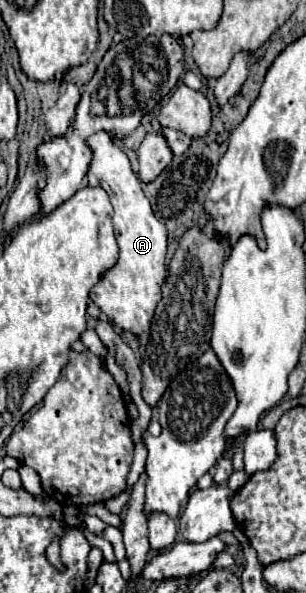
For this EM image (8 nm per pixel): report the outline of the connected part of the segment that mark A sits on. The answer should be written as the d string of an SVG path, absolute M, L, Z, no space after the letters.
M101 131L89 137L89 147L93 149L93 161L87 173L89 185L103 187L113 203L113 225L119 245L117 265L91 289L91 301L123 331L131 331L135 337L149 331L155 307L161 299L161 283L167 275L165 253L167 253L167 229L153 215L151 203L141 191L141 185L131 171L131 163L123 149L119 149L113 139Z

